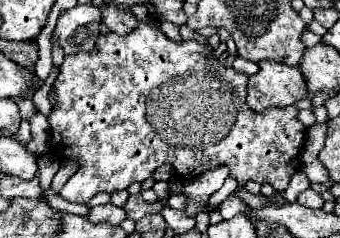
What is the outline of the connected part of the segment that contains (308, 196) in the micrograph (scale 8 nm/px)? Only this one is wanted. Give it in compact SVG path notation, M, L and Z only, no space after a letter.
M312 188L300 192L300 194L298 194L298 202L300 202L302 206L308 206L308 208L322 208L322 204L324 204L322 196L320 196L318 192L314 192Z

